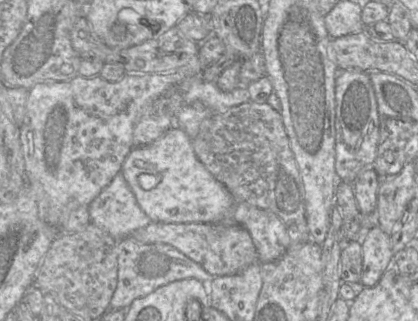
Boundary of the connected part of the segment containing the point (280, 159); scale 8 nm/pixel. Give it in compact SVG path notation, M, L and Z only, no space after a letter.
M248 101L233 106L223 113L213 114L201 123L200 131L192 143L197 158L230 192L234 206L248 203L269 210L275 213L287 227L306 221L304 185L290 148L282 116L267 102Z

